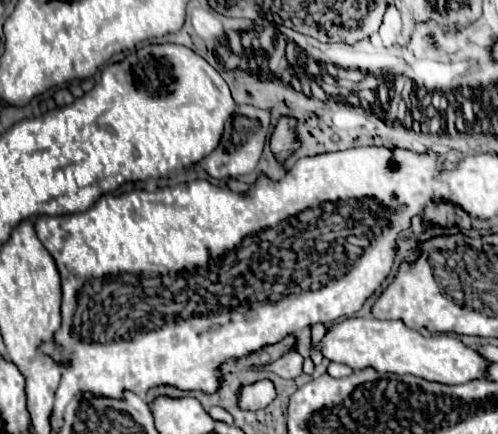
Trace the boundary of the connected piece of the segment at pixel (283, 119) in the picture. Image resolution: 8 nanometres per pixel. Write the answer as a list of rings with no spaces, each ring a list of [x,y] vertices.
[[[289,115],[279,117],[269,139],[269,147],[277,163],[285,163],[289,159],[289,153],[297,149],[297,121],[293,121],[293,117]]]

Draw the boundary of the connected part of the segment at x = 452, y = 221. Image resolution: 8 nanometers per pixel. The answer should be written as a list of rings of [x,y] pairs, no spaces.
[[[447,201],[429,203],[425,207],[425,217],[437,225],[463,225],[463,211],[455,205],[449,205]]]

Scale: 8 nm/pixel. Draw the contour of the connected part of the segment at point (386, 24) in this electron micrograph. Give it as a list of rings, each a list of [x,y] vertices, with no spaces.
[[[389,7],[385,17],[383,17],[383,22],[379,28],[379,34],[382,40],[385,41],[396,41],[396,35],[402,29],[402,23],[400,18],[400,13],[395,7]]]

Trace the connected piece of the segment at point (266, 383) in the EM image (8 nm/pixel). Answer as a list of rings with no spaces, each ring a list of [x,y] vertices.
[[[259,379],[249,385],[239,387],[239,409],[257,411],[265,409],[277,397],[275,385],[269,379]]]

